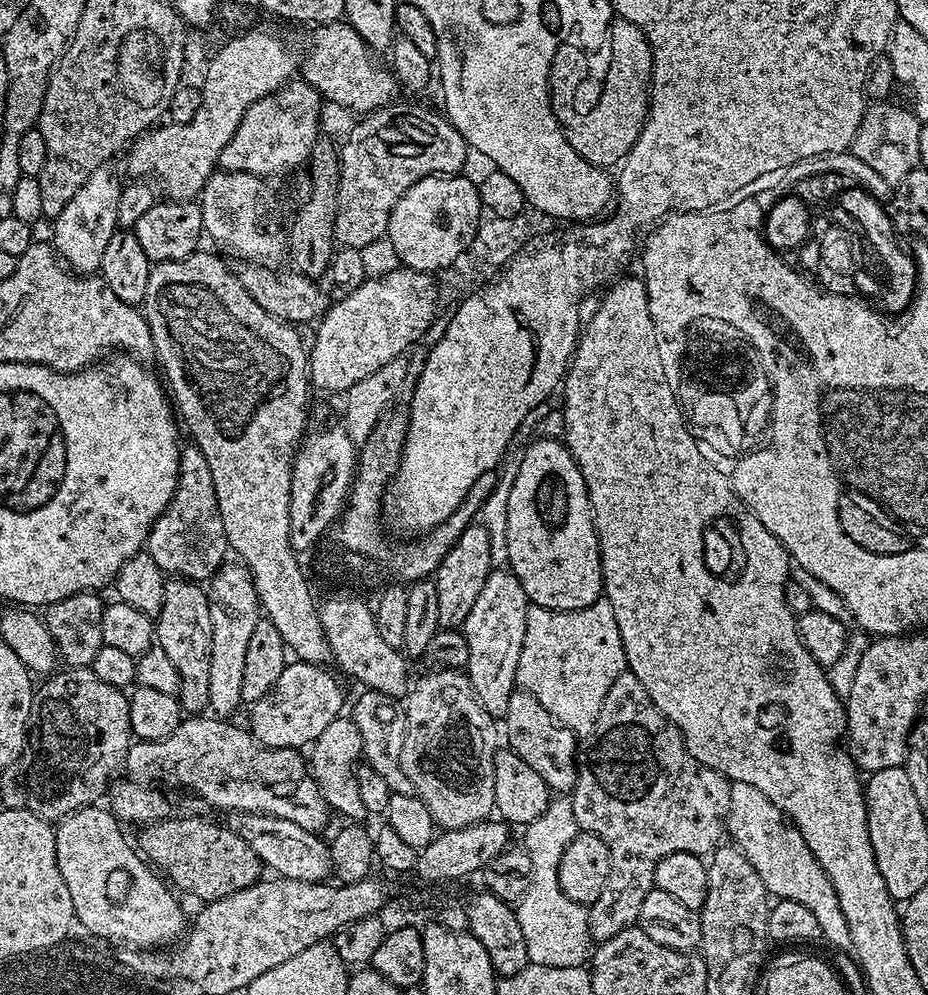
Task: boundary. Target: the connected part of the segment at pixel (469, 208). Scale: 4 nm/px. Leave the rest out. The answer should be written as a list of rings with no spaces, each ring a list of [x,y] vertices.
[[[464,174],[451,176],[431,176],[414,182],[402,198],[392,207],[387,243],[392,243],[401,265],[419,272],[437,274],[445,268],[451,269],[454,258],[470,246],[482,219],[480,189]]]

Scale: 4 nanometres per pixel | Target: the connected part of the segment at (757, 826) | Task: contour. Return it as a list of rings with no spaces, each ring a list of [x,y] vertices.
[[[747,782],[732,784],[726,832],[729,837],[732,835],[731,843],[746,857],[750,866],[758,870],[758,878],[762,878],[769,897],[802,902],[802,906],[818,918],[825,941],[829,940],[836,948],[851,949],[850,926],[838,904],[838,894],[830,878],[814,854],[810,854],[810,846],[806,846],[799,830],[778,810],[778,806],[774,806],[774,802],[770,802],[770,798],[766,798],[766,794],[762,794],[762,790]]]

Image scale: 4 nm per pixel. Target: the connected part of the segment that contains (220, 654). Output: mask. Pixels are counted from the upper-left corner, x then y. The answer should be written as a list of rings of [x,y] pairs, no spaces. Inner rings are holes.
[[[225,563],[219,568],[210,581],[210,694],[208,695],[208,708],[217,717],[231,717],[231,712],[242,704],[242,674],[246,671],[246,645],[254,635],[254,626],[262,619],[262,605],[256,599],[256,587],[252,581],[252,574],[243,563]]]

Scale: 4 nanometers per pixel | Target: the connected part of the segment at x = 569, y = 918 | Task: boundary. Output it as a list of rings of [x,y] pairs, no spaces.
[[[556,798],[534,822],[526,825],[528,832],[522,840],[532,863],[530,890],[515,905],[516,917],[522,926],[522,938],[526,938],[528,959],[533,964],[578,968],[589,959],[588,908],[562,894],[558,882],[558,865],[566,846],[578,834],[572,801]]]

